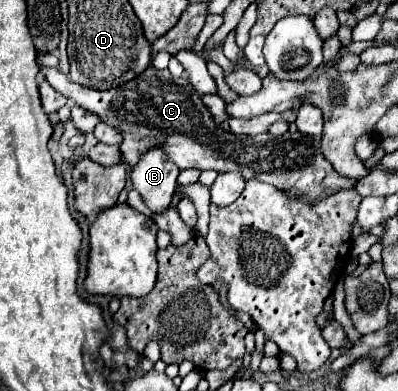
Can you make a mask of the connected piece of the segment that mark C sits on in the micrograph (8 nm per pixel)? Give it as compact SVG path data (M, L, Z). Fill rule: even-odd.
M149 65L149 69L135 79L109 91L85 89L83 85L69 81L57 69L43 69L43 75L49 85L63 93L69 101L91 109L101 117L101 121L123 133L121 153L127 165L135 165L139 155L159 145L181 169L213 169L219 173L239 171L247 179L271 183L289 197L303 197L311 205L341 189L355 187L355 181L335 173L333 165L323 157L319 137L309 137L299 131L289 131L279 137L269 133L243 137L223 131L213 121L213 115L201 103L201 95L191 87L191 83L185 77L173 77L167 69L159 71Z

